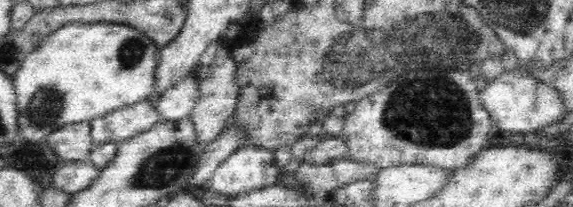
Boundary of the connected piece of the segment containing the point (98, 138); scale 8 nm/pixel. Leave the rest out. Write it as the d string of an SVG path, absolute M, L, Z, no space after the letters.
M140 101L116 108L88 122L90 144L94 147L110 143L118 145L133 134L150 128L150 124L158 120L160 118L156 116L156 109L146 107Z

